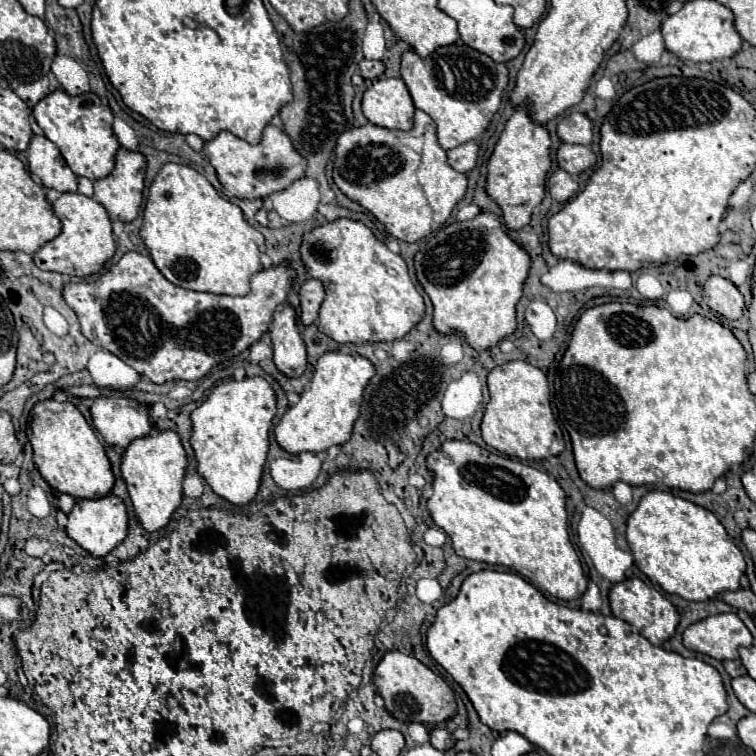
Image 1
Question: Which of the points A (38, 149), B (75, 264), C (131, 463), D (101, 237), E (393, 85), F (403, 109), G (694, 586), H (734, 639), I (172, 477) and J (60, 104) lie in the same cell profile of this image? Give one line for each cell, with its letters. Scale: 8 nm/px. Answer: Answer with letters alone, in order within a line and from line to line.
A
B D
C I
E F
G
H
J

